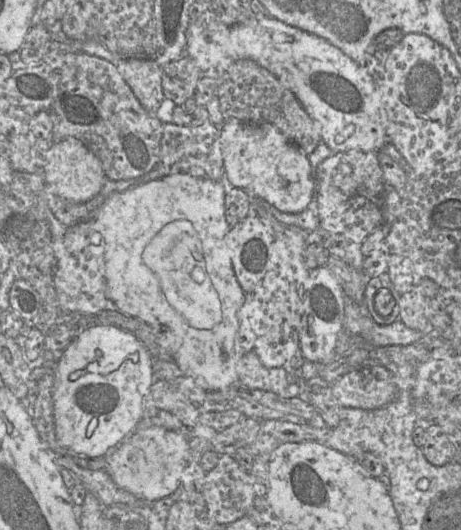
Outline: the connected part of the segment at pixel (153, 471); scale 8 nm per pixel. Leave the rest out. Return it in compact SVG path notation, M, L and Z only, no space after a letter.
M161 426L137 427L107 455L105 470L118 487L153 503L170 496L178 488L188 463L189 439L184 434Z

